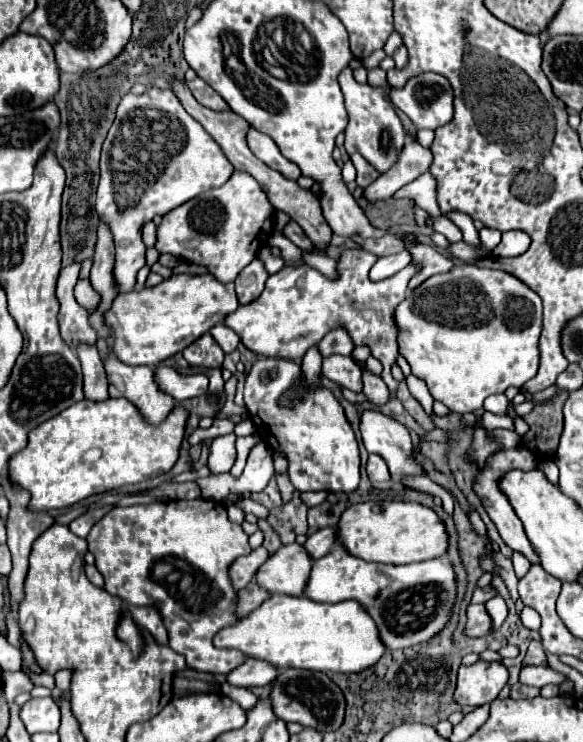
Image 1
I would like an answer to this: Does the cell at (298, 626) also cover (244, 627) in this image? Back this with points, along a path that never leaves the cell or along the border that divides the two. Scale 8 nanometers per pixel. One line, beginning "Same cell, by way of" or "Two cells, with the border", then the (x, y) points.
Same cell, by way of (277, 630)

